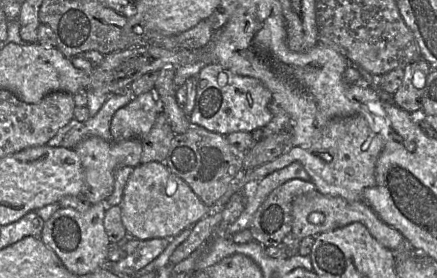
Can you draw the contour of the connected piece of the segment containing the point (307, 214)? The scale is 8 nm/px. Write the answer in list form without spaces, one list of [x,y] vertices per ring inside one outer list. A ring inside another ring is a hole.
[[[317,190],[298,195],[293,200],[291,233],[298,239],[317,237],[354,222],[362,223],[380,244],[393,252],[414,249],[398,230],[384,223],[365,201],[348,201],[341,197],[324,195]]]

